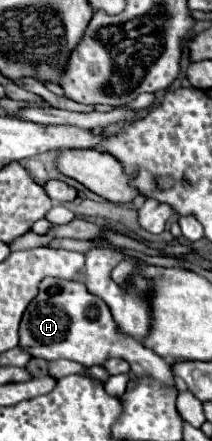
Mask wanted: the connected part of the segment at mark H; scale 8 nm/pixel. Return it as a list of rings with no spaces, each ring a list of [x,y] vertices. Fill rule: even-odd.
[[[44,278],[38,286],[38,296],[30,302],[20,324],[20,346],[34,358],[44,360],[74,360],[82,366],[102,364],[106,358],[124,358],[136,376],[152,376],[160,382],[174,384],[170,364],[154,354],[154,350],[142,346],[142,342],[122,334],[110,314],[110,308],[102,298],[94,298],[82,282]]]

